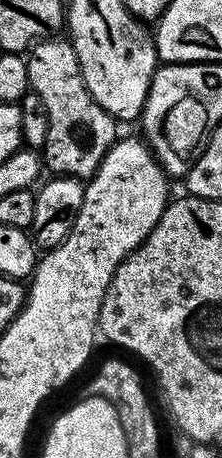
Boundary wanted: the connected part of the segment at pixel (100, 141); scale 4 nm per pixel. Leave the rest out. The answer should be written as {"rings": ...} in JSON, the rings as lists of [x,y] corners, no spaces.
{"rings":[[[51,37],[34,44],[25,56],[28,65],[28,81],[30,90],[35,91],[44,101],[44,109],[48,109],[48,141],[44,148],[45,166],[51,167],[54,175],[71,175],[74,179],[89,180],[96,173],[100,161],[108,153],[108,149],[119,138],[119,124],[88,93],[84,85],[84,77],[80,73],[80,65],[76,57],[76,49],[71,45],[69,38]]]}

